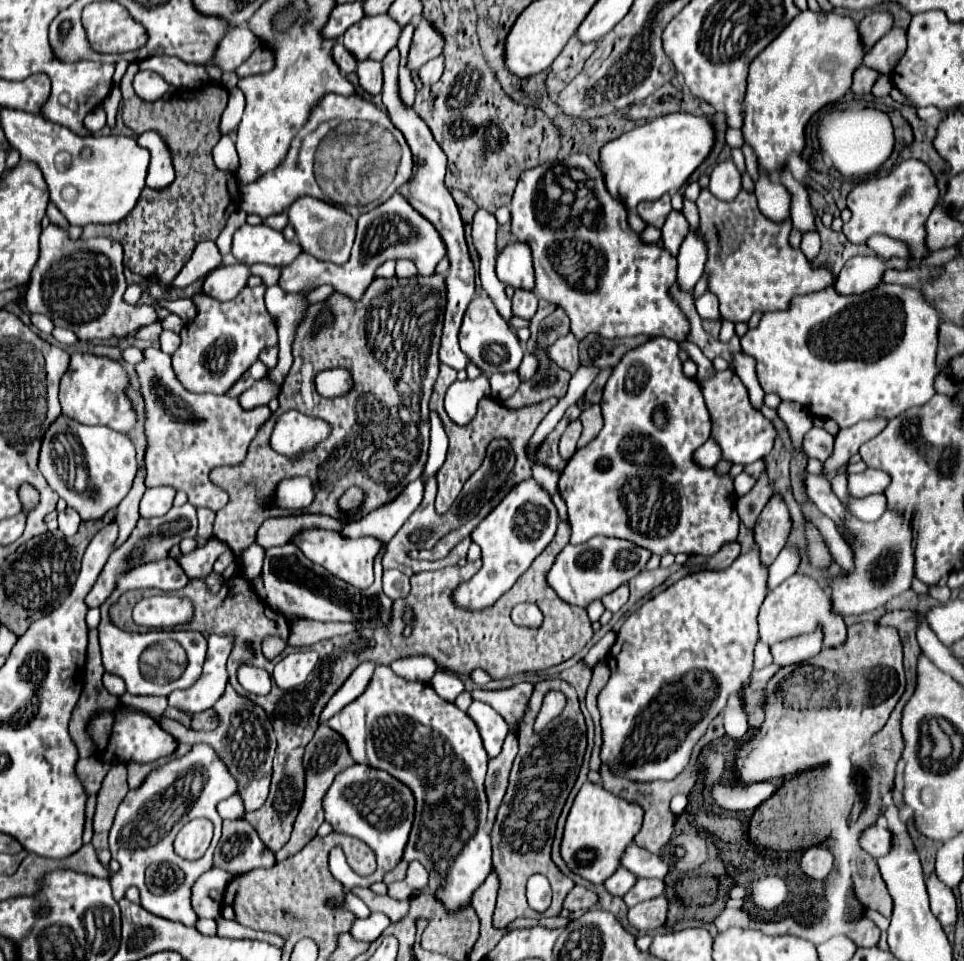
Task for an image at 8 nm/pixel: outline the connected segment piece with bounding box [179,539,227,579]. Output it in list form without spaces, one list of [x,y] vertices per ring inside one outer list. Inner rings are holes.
[[[209,539],[205,545],[179,557],[179,563],[189,579],[205,579],[211,575],[215,559],[227,551],[227,545],[219,539]]]

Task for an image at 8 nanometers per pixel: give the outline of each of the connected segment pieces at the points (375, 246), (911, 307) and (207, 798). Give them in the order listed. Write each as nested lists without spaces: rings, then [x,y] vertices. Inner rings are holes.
[[[395,193],[389,201],[385,201],[383,205],[379,205],[359,217],[357,239],[355,239],[355,245],[351,251],[351,259],[347,263],[335,265],[331,261],[319,261],[309,253],[301,253],[291,265],[287,265],[283,269],[279,287],[283,291],[295,293],[295,291],[305,291],[309,287],[313,289],[313,287],[331,283],[339,293],[343,293],[351,299],[359,299],[359,297],[363,297],[365,289],[371,285],[375,269],[385,259],[399,259],[399,257],[411,259],[417,265],[419,275],[431,275],[431,273],[435,273],[437,263],[447,257],[447,247],[445,247],[441,235],[437,233],[437,229],[425,217],[421,217],[407,203],[405,197]]]
[[[881,283],[875,289],[861,293],[861,295],[839,295],[833,287],[831,289],[823,289],[823,293],[809,293],[805,297],[795,297],[791,303],[791,309],[787,311],[771,311],[765,313],[761,317],[761,323],[755,329],[749,329],[743,337],[741,337],[741,349],[757,359],[757,377],[759,383],[763,387],[765,393],[775,393],[781,397],[781,401],[795,401],[801,403],[803,407],[807,407],[813,415],[817,417],[827,417],[833,419],[841,429],[847,429],[863,419],[871,419],[877,415],[883,417],[897,417],[903,411],[907,411],[909,407],[915,405],[925,405],[937,391],[935,391],[935,377],[939,373],[937,369],[937,333],[939,333],[939,311],[923,297],[923,293],[919,289],[913,287],[903,287],[903,285],[889,285],[889,283]]]
[[[197,743],[185,757],[177,757],[167,761],[165,765],[151,771],[151,777],[147,777],[141,787],[131,789],[123,803],[119,805],[115,823],[109,831],[109,851],[111,857],[121,863],[121,871],[111,877],[113,897],[119,901],[127,887],[137,885],[141,891],[141,905],[159,917],[167,917],[173,921],[183,921],[185,925],[197,923],[197,913],[191,907],[191,887],[193,883],[209,869],[213,869],[213,851],[221,837],[221,817],[215,809],[215,805],[233,795],[237,791],[237,779],[229,773],[227,765],[219,759],[215,749],[207,743]],[[195,817],[207,817],[215,825],[215,837],[211,841],[211,847],[199,861],[183,861],[173,851],[175,833],[179,829],[195,819]],[[155,861],[169,861],[183,869],[185,873],[185,885],[187,891],[173,891],[173,895],[151,895],[145,887],[145,869]]]

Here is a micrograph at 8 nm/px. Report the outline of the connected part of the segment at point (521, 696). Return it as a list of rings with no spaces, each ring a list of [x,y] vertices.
[[[519,683],[519,685],[515,685],[511,689],[503,689],[503,691],[475,689],[471,695],[473,695],[473,699],[489,703],[511,725],[511,733],[515,733],[515,721],[519,721],[519,717],[523,715],[523,709],[527,707],[531,691],[533,691],[533,685]]]

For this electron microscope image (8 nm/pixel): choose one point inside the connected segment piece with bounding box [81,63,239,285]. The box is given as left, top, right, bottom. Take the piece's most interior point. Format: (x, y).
(158, 236)

